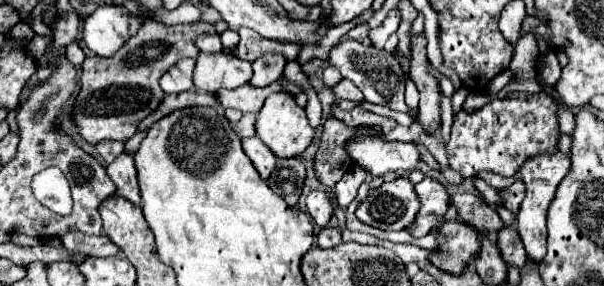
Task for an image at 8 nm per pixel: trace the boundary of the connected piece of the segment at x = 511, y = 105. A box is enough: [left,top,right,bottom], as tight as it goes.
[446,93,556,179]

